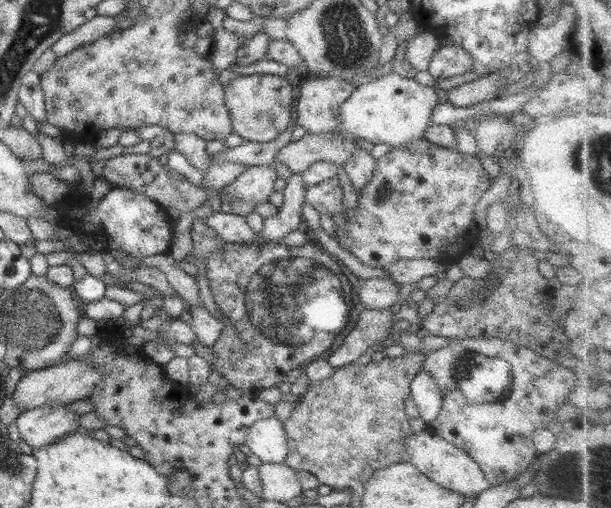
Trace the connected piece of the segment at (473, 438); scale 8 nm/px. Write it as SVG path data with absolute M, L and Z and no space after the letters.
M479 336L463 341L457 338L448 340L446 347L427 352L422 361L422 371L426 371L434 379L443 393L443 410L429 429L468 453L480 465L491 486L511 482L519 473L531 467L540 455L533 443L534 433L538 429L555 426L560 410L574 402L572 395L577 389L583 364L561 367L525 344L500 337Z

